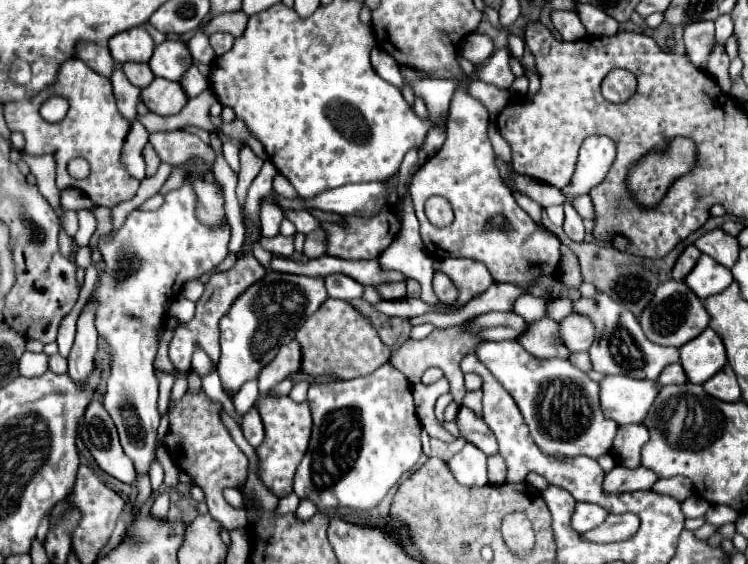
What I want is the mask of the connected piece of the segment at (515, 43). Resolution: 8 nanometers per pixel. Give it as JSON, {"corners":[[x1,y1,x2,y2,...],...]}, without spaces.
{"corners":[[510,34,508,36,508,43,511,55,517,60,521,60,525,49,524,39,519,35]]}

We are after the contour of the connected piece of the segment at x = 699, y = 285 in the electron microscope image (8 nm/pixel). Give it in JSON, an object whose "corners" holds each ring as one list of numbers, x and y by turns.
{"corners":[[702,255,696,263,696,267,690,271,690,275,684,279,684,283,700,297,706,299,710,295,722,293,732,283,730,269,716,263,712,257]]}

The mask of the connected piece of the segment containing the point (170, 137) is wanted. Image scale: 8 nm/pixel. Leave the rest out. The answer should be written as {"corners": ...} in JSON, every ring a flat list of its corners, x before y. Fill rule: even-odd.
{"corners":[[182,129,151,133,149,142,154,145,158,157,170,165,180,165,180,163,192,159,194,155,204,157,206,161,214,159,214,151,210,145,206,145,198,135,192,135]]}

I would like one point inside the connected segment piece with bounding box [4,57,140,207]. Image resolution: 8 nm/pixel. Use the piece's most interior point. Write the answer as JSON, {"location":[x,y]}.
{"location":[92,128]}

